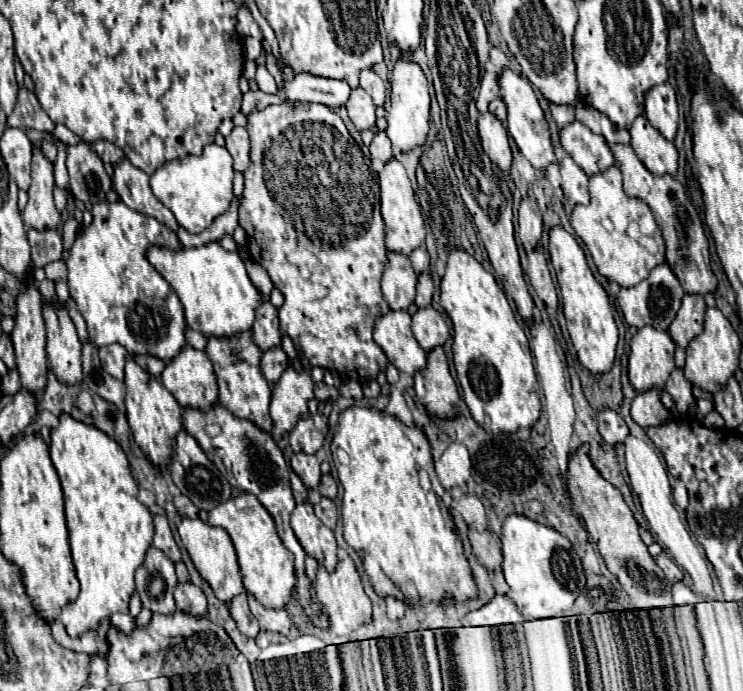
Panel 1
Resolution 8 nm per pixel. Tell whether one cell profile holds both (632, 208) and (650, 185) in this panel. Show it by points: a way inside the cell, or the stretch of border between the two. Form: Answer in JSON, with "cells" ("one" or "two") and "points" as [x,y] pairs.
{"cells":"two","points":[[618,166],[622,173],[624,192],[632,198],[642,199],[653,212],[667,247],[666,262]]}

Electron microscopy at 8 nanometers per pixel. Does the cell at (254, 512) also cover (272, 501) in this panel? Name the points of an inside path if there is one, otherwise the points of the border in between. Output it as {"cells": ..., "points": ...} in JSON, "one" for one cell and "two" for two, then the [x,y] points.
{"cells":"two","points":[[242,492],[254,495],[259,500],[259,503],[271,514],[281,543],[294,555],[296,580]]}

